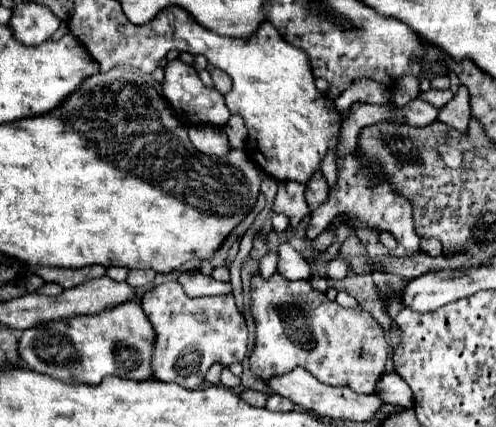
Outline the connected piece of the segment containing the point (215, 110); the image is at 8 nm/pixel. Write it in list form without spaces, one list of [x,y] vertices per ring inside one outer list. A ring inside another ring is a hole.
[[[171,60],[165,66],[165,80],[161,84],[165,100],[171,104],[175,116],[185,124],[185,126],[195,126],[195,124],[213,124],[213,126],[225,126],[231,112],[225,104],[223,94],[219,94],[215,88],[207,88],[201,78],[197,76],[197,70],[183,60]]]

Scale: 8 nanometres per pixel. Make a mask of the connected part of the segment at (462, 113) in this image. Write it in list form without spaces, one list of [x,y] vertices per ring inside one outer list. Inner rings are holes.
[[[459,86],[459,92],[453,96],[453,100],[439,110],[439,122],[445,122],[459,132],[467,132],[469,120],[471,120],[469,92],[465,86]]]

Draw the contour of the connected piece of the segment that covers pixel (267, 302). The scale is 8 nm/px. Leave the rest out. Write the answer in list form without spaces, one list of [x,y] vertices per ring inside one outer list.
[[[273,274],[269,280],[255,276],[251,298],[251,314],[255,318],[251,370],[261,380],[303,366],[323,384],[349,386],[361,394],[375,392],[375,384],[383,376],[389,346],[383,328],[365,308],[343,308],[311,288],[309,280],[291,282],[279,274]]]

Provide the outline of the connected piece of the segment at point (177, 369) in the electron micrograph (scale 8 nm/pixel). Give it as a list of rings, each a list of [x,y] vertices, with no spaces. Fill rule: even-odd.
[[[179,280],[165,282],[149,292],[143,294],[141,306],[145,314],[149,316],[153,328],[155,328],[155,350],[153,350],[153,374],[161,382],[175,382],[183,388],[199,388],[205,382],[205,374],[213,364],[231,366],[233,362],[243,362],[247,350],[249,350],[249,334],[247,334],[247,322],[245,316],[235,306],[233,294],[221,294],[221,296],[201,296],[201,298],[189,298],[183,292],[183,286]]]

